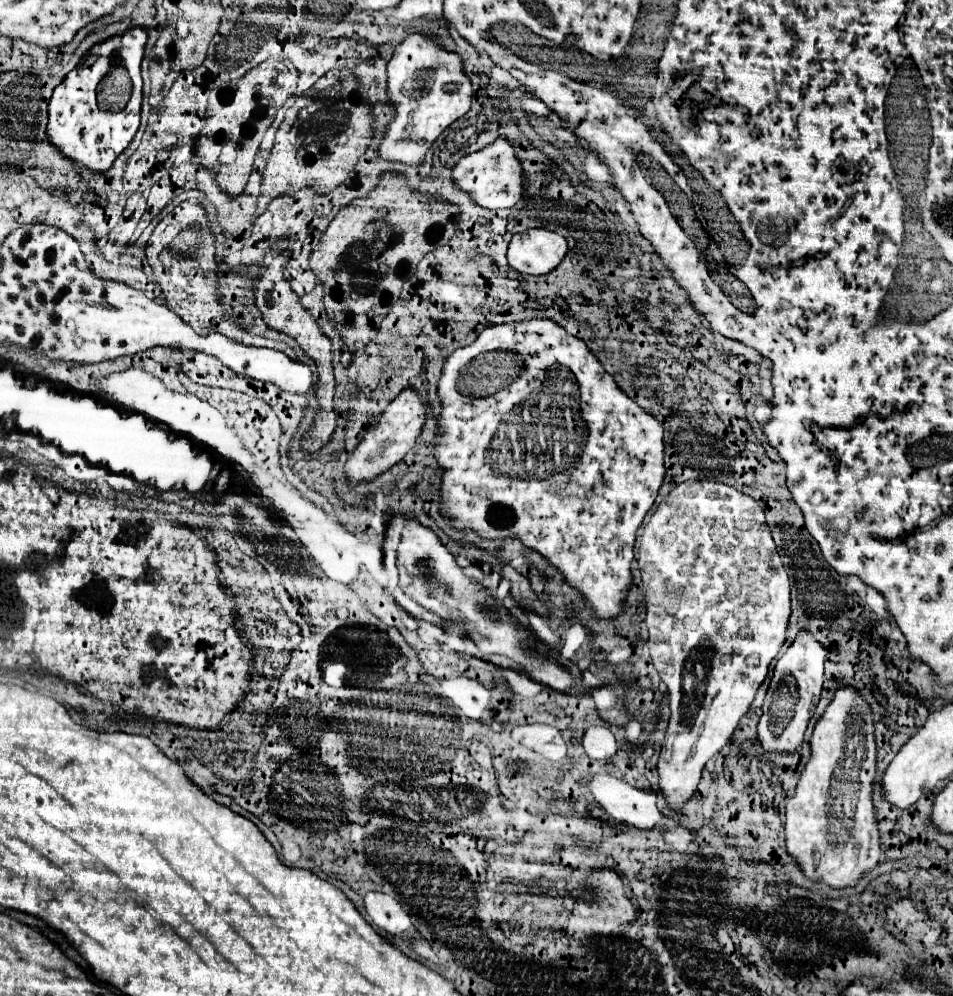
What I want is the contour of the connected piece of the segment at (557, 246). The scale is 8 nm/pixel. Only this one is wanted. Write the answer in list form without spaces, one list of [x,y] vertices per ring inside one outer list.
[[[532,228],[512,236],[508,264],[522,274],[552,272],[566,256],[566,238],[546,228]]]

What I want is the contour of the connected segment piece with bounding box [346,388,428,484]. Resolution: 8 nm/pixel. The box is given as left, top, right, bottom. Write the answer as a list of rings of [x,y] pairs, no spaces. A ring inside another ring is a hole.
[[[414,388],[402,390],[388,404],[388,408],[384,410],[384,414],[378,420],[378,426],[362,438],[362,442],[356,446],[356,450],[348,458],[346,474],[348,474],[350,482],[356,484],[356,482],[372,480],[378,474],[382,474],[384,470],[388,470],[390,466],[394,466],[396,462],[400,462],[404,458],[404,454],[414,446],[416,438],[420,436],[422,426],[426,422],[426,412],[428,412],[428,404],[424,404],[422,396]]]

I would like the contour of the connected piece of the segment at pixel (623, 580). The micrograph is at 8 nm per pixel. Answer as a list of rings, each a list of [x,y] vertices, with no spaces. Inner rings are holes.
[[[534,318],[534,320],[530,320],[530,322],[508,322],[508,324],[498,324],[498,326],[490,326],[490,328],[486,328],[486,330],[484,330],[484,332],[480,332],[480,336],[478,336],[478,338],[476,338],[476,340],[474,340],[474,344],[468,344],[468,346],[464,346],[464,348],[458,348],[458,350],[454,350],[454,352],[452,352],[452,356],[450,356],[450,358],[448,358],[448,360],[446,360],[446,364],[444,364],[444,370],[442,370],[442,378],[440,378],[440,382],[438,382],[438,396],[440,396],[440,400],[442,400],[442,414],[440,414],[440,420],[438,420],[438,426],[440,426],[440,436],[438,436],[438,440],[436,440],[436,450],[434,450],[434,456],[436,456],[436,460],[438,460],[438,464],[440,464],[440,466],[442,466],[442,468],[444,468],[444,476],[442,476],[442,508],[440,508],[440,514],[444,514],[444,516],[450,516],[450,518],[452,518],[452,526],[454,526],[454,528],[474,528],[474,530],[476,530],[476,532],[478,532],[478,534],[480,534],[480,536],[482,536],[482,538],[506,538],[506,536],[518,536],[518,538],[520,538],[520,540],[522,540],[522,542],[524,542],[524,546],[528,546],[528,548],[534,548],[534,550],[538,550],[538,552],[540,552],[540,554],[544,554],[544,556],[546,556],[546,558],[548,558],[548,560],[550,560],[550,562],[552,562],[552,564],[554,564],[554,566],[556,566],[556,568],[558,568],[558,570],[560,570],[560,572],[562,572],[562,574],[564,574],[564,578],[566,578],[566,580],[568,580],[568,582],[570,582],[570,584],[572,584],[572,586],[574,586],[574,588],[578,588],[578,590],[580,590],[580,592],[582,592],[582,594],[584,594],[584,596],[586,596],[586,600],[588,600],[588,604],[590,604],[590,606],[592,606],[592,608],[594,608],[594,610],[596,610],[596,614],[598,614],[598,616],[600,616],[600,618],[612,618],[612,616],[616,616],[616,614],[618,614],[618,612],[620,612],[620,604],[622,604],[622,600],[624,600],[624,598],[626,598],[626,592],[628,592],[628,588],[630,588],[630,584],[632,584],[632,574],[630,574],[630,562],[632,562],[632,558],[634,558],[634,554],[632,554],[632,548],[634,548],[634,538],[636,538],[636,530],[638,530],[638,526],[640,526],[640,524],[642,524],[642,520],[644,520],[644,516],[646,516],[646,514],[648,514],[648,510],[650,510],[650,508],[652,508],[652,504],[654,504],[654,500],[656,500],[656,494],[658,494],[658,488],[660,488],[660,484],[662,484],[662,480],[664,480],[664,444],[662,444],[662,426],[660,426],[660,424],[658,424],[658,420],[656,420],[656,418],[654,418],[654,416],[650,416],[650,414],[648,414],[648,412],[644,412],[644,410],[642,410],[642,408],[640,408],[640,406],[638,406],[638,404],[634,404],[634,400],[632,400],[632,398],[628,398],[628,394],[626,394],[626,392],[624,392],[624,390],[622,390],[622,388],[620,388],[620,386],[618,386],[618,384],[616,384],[616,382],[614,382],[614,378],[612,378],[612,376],[610,376],[610,374],[608,374],[608,372],[606,372],[606,370],[604,370],[604,366],[602,366],[602,364],[600,364],[600,360],[598,360],[598,358],[596,358],[596,356],[594,356],[594,354],[592,354],[592,352],[590,352],[590,348],[588,348],[588,346],[586,346],[586,344],[584,344],[584,340],[580,340],[580,338],[576,338],[576,336],[572,336],[572,334],[568,334],[568,332],[566,332],[566,330],[564,330],[564,328],[562,328],[562,326],[560,326],[560,324],[556,324],[556,322],[554,322],[554,320],[548,320],[548,318],[544,318],[544,320],[538,320],[538,318]],[[518,362],[520,362],[520,364],[522,364],[522,366],[524,366],[524,368],[526,368],[526,372],[520,372],[520,370],[518,370]],[[556,464],[560,464],[560,466],[570,466],[570,468],[568,468],[568,470],[562,470],[562,472],[556,472],[556,474],[550,474],[550,476],[548,476],[548,478],[538,478],[538,474],[532,474],[532,472],[530,472],[530,470],[528,470],[528,468],[530,468],[530,466],[556,466]]]

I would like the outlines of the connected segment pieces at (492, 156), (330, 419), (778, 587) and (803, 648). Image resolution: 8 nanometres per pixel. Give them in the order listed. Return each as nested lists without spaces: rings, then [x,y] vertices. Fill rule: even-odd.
[[[500,136],[492,144],[488,144],[486,148],[460,158],[452,170],[452,178],[458,184],[458,188],[470,192],[472,198],[480,206],[490,208],[490,210],[516,206],[524,198],[526,180],[528,180],[524,176],[524,172],[520,170],[518,156],[514,154],[514,142],[508,140],[506,136]]]
[[[278,254],[270,260],[270,264],[266,266],[266,270],[262,270],[262,276],[256,284],[258,292],[256,292],[256,306],[260,308],[262,316],[264,316],[264,322],[274,328],[274,330],[280,330],[280,332],[286,332],[290,336],[294,336],[298,340],[298,344],[306,350],[306,354],[318,364],[318,384],[316,384],[316,394],[320,398],[320,410],[322,414],[316,416],[314,420],[314,426],[310,430],[310,442],[306,444],[306,450],[308,452],[316,452],[318,448],[322,448],[334,428],[336,428],[336,420],[334,420],[334,410],[332,410],[332,398],[334,398],[334,386],[336,386],[336,380],[334,380],[334,368],[332,368],[332,342],[330,338],[322,332],[322,328],[318,326],[318,320],[302,306],[300,298],[296,296],[296,292],[292,292],[286,276],[284,276],[284,264],[286,264],[286,258],[284,254]]]
[[[686,480],[682,484],[678,484],[654,510],[654,514],[650,516],[644,534],[642,534],[642,542],[640,542],[640,550],[638,550],[638,568],[642,574],[642,588],[644,588],[644,598],[646,598],[646,626],[650,630],[650,656],[652,662],[660,674],[660,680],[666,684],[668,694],[670,694],[670,722],[668,722],[668,730],[666,730],[666,742],[662,746],[660,752],[660,760],[658,760],[658,772],[660,772],[660,790],[664,792],[664,796],[670,800],[670,806],[674,810],[680,810],[682,804],[692,798],[698,790],[698,780],[702,776],[702,770],[706,766],[706,762],[718,752],[722,750],[732,732],[738,726],[738,720],[746,714],[746,710],[750,708],[758,686],[764,682],[770,662],[774,660],[774,656],[778,654],[780,646],[786,640],[786,624],[790,618],[790,578],[784,570],[782,558],[778,556],[774,538],[772,538],[772,530],[766,522],[766,512],[764,508],[752,498],[746,496],[742,492],[738,492],[732,486],[720,484],[720,482],[706,482],[706,480]]]
[[[800,630],[796,640],[788,646],[786,654],[776,662],[774,676],[770,680],[764,714],[758,722],[758,740],[770,752],[792,752],[802,744],[808,720],[818,706],[822,682],[824,682],[824,660],[828,648],[822,646],[812,632]]]

